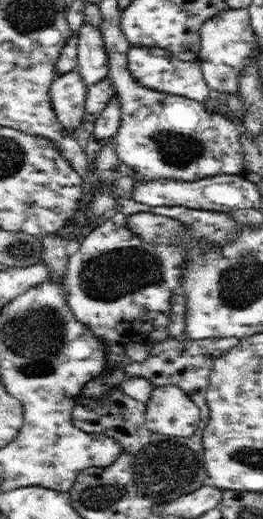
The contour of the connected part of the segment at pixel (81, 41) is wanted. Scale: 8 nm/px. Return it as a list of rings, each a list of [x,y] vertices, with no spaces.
[[[84,23],[77,31],[77,71],[87,87],[101,81],[109,73],[109,56],[99,26]]]

